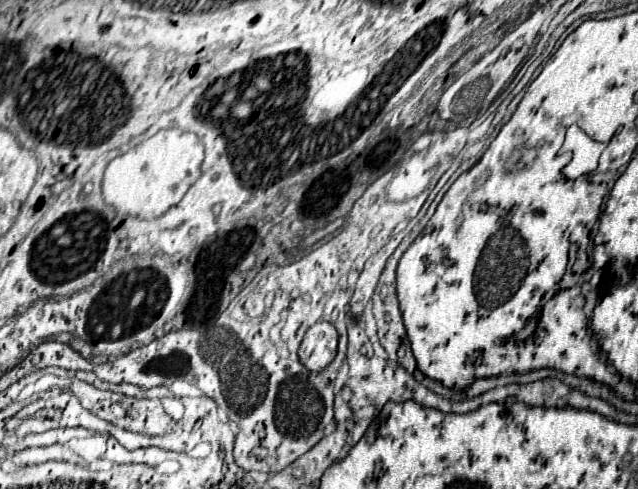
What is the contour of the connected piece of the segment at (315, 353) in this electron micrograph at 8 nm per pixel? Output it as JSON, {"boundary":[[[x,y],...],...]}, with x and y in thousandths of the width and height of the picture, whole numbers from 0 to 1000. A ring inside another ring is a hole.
{"boundary":[[[500,656],[481,673],[472,706],[469,734],[484,763],[503,763],[528,722],[528,677],[519,661]]]}

